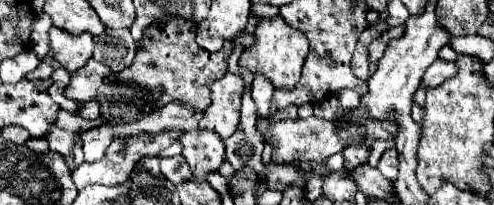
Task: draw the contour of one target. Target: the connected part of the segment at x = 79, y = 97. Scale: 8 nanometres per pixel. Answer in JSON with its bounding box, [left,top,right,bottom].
[64,59,112,101]

